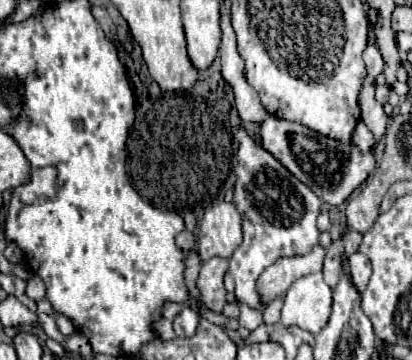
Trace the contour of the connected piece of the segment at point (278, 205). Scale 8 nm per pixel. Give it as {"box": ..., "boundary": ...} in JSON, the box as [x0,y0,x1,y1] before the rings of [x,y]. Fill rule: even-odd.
{"box":[229,128,321,310],"boundary":[[[245,128],[235,130],[239,150],[235,156],[235,196],[233,204],[243,216],[243,242],[229,258],[229,274],[235,280],[235,296],[239,302],[263,310],[255,282],[259,274],[283,256],[309,254],[319,244],[317,216],[321,198],[297,180],[271,152],[267,152]]]}

